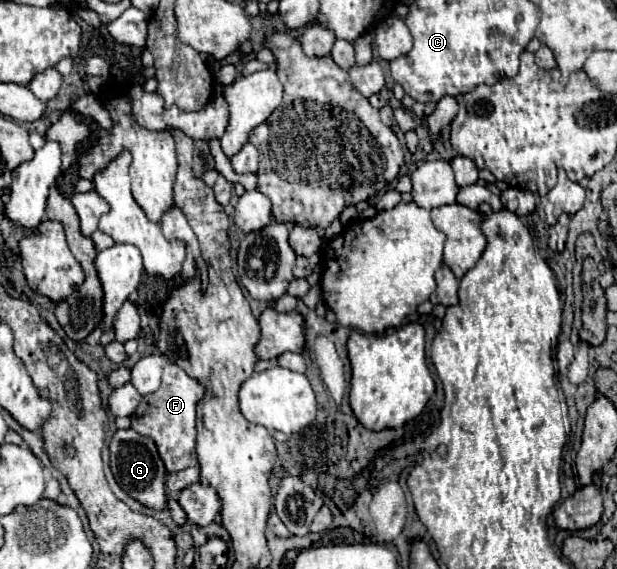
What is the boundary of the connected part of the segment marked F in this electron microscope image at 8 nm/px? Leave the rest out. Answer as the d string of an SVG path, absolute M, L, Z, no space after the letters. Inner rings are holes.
M167 361L163 369L161 387L155 391L155 395L145 395L137 411L131 415L131 429L155 441L167 473L177 473L187 467L199 465L195 455L195 435L197 435L195 423L197 423L197 403L203 399L203 395L205 387L197 379L189 377L179 365Z

